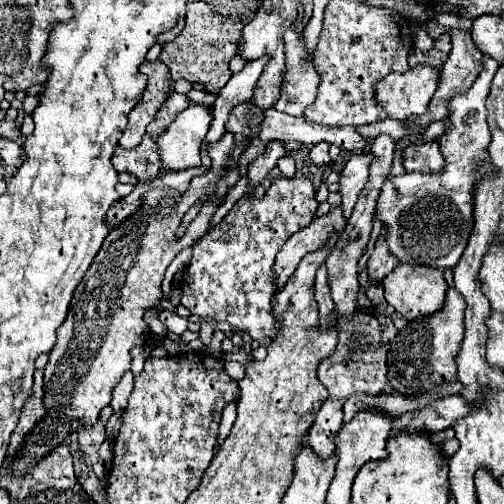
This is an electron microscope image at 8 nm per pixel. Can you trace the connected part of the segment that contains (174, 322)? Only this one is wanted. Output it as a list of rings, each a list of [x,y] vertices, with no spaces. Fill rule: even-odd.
[[[163,310],[161,314],[159,314],[159,320],[167,326],[167,330],[169,332],[173,332],[173,334],[183,334],[185,330],[187,330],[187,326],[189,326],[189,322],[185,320],[185,318],[181,318],[177,312],[169,312],[169,310]]]

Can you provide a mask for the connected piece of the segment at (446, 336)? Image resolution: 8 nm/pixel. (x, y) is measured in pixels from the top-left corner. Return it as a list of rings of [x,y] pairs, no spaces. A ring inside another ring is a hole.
[[[445,270],[445,280],[449,284],[447,300],[441,314],[431,314],[421,318],[419,322],[409,322],[403,330],[399,330],[395,342],[389,344],[387,352],[387,380],[393,392],[403,396],[423,396],[431,388],[447,382],[455,382],[457,378],[457,352],[463,342],[463,312],[465,302],[463,296],[453,288],[453,272]]]

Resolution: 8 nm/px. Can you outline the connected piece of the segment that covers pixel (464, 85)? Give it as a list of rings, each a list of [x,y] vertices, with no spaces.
[[[449,30],[449,34],[451,34],[453,50],[451,50],[451,54],[449,54],[449,60],[443,64],[441,78],[439,78],[439,88],[437,88],[437,92],[433,94],[427,112],[425,112],[423,116],[419,116],[419,118],[409,118],[409,120],[407,120],[411,126],[429,126],[429,124],[435,122],[435,120],[445,120],[445,118],[447,118],[447,102],[449,102],[455,94],[461,94],[463,90],[467,90],[467,88],[471,86],[471,82],[475,82],[477,74],[483,70],[483,54],[479,54],[479,52],[475,50],[475,44],[471,42],[469,32]]]

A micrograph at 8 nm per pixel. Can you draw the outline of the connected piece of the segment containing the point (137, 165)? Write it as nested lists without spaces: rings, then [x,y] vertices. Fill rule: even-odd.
[[[145,134],[141,146],[135,150],[115,150],[113,166],[117,172],[133,174],[139,182],[149,182],[151,178],[160,175],[161,160],[158,155],[156,142],[151,140],[149,134]]]

